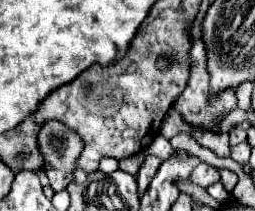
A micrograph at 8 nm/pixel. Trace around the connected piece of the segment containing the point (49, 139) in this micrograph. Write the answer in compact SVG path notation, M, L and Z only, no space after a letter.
M45 123L39 133L39 147L45 155L45 161L49 161L47 177L53 187L53 191L63 191L73 173L73 163L77 161L77 155L81 153L81 139L73 135L63 123Z

